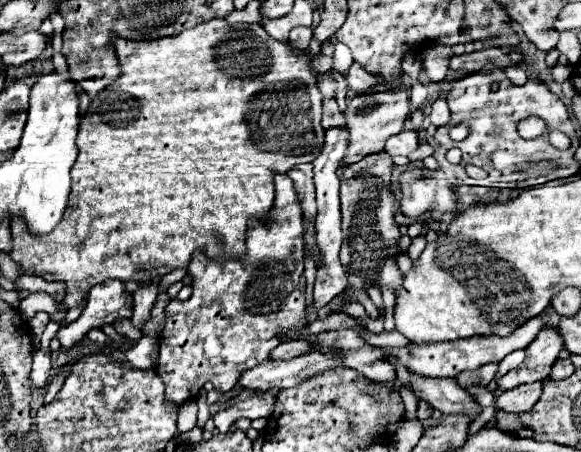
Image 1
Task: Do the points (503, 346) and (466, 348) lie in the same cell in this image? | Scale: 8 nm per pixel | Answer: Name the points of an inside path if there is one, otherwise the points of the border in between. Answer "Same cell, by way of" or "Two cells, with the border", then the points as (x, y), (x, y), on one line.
Same cell, by way of (485, 344)

